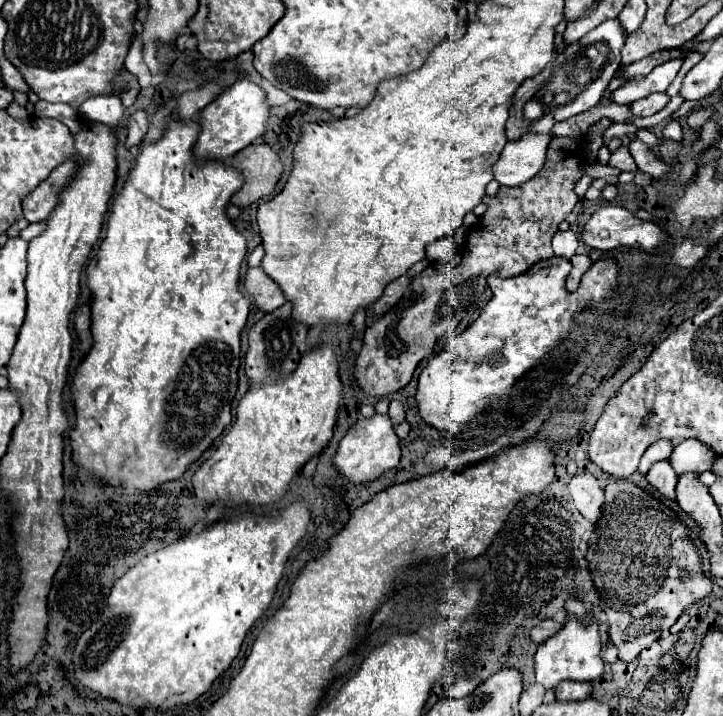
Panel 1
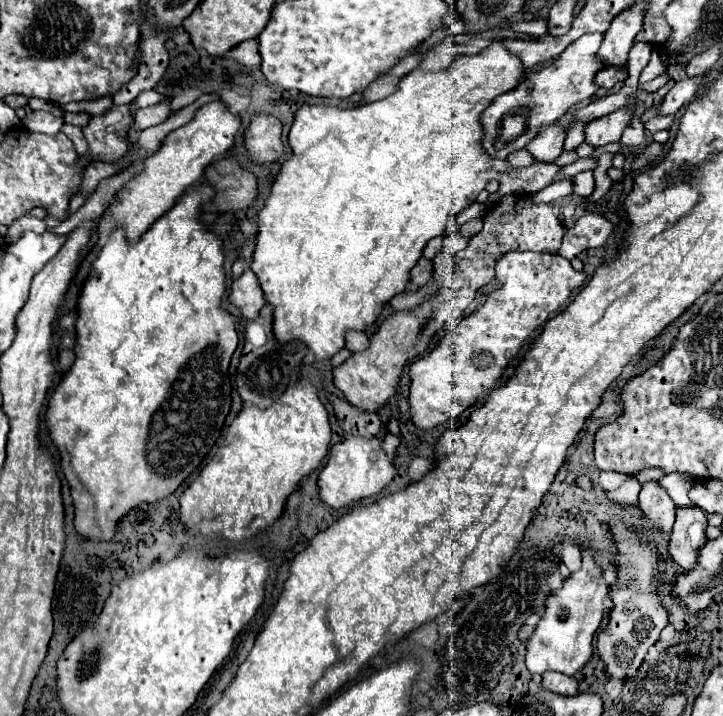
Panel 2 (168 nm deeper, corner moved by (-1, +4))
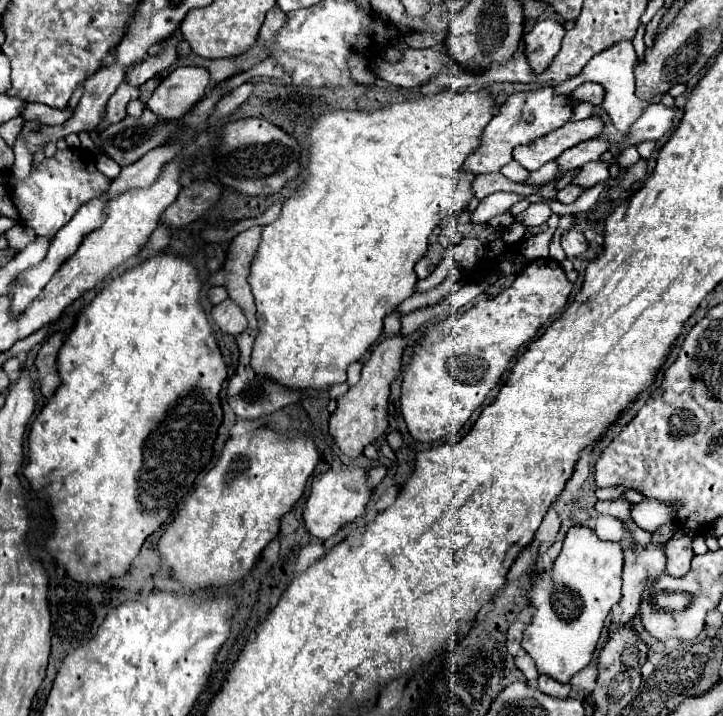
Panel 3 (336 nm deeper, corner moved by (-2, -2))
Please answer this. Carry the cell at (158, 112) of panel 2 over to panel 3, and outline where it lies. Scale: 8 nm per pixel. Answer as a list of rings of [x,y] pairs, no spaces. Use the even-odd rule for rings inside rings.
[[[175,68],[153,92],[147,102],[157,116],[165,120],[181,120],[203,96],[211,78],[205,68]]]

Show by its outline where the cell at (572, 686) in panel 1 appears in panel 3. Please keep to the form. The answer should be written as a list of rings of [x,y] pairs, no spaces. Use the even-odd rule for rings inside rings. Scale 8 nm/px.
[[[539,676],[537,678],[537,688],[543,692],[543,694],[549,694],[549,696],[555,696],[555,698],[567,698],[569,692],[571,692],[571,686],[569,684],[561,684],[549,676]]]

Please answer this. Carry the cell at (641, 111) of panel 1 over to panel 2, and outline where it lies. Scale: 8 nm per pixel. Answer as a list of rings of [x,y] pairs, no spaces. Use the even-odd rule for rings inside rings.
[[[638,100],[634,106],[624,106],[608,116],[588,122],[586,126],[586,142],[592,146],[606,146],[610,142],[618,142],[624,128],[630,124],[632,116],[642,116],[646,110],[644,100]]]

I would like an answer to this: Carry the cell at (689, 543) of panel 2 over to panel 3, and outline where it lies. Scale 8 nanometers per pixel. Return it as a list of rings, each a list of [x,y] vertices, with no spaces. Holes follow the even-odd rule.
[[[677,530],[675,536],[665,544],[665,556],[667,556],[667,574],[671,576],[683,576],[689,572],[691,568],[691,558],[693,548],[691,548],[691,540],[693,540],[693,532],[691,530]]]

